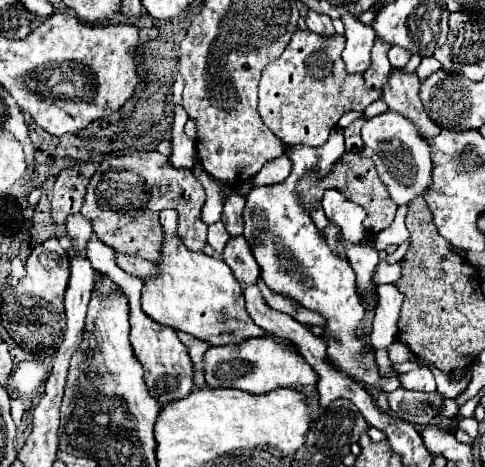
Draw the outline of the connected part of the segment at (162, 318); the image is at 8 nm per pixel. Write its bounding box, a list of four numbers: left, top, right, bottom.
[143,210,265,346]

